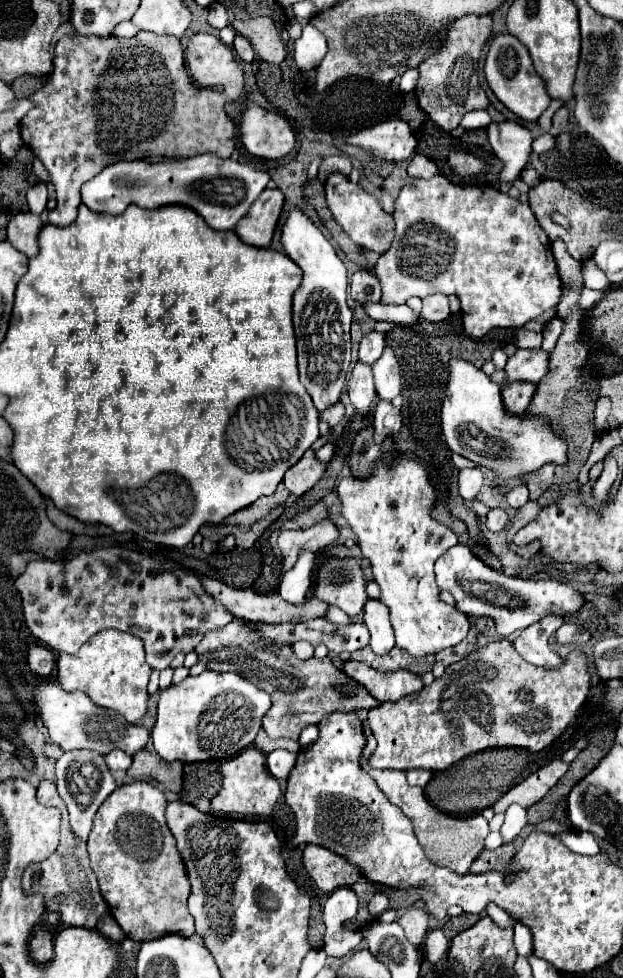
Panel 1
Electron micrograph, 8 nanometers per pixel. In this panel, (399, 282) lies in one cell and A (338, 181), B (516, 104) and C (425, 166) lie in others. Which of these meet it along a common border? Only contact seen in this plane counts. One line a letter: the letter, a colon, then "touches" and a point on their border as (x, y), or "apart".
A: touches (394, 235)
B: apart
C: touches (425, 178)

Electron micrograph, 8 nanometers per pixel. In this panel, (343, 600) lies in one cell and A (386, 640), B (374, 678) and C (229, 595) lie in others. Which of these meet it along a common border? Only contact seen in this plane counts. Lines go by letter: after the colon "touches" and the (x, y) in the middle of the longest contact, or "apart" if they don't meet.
A: touches (363, 608)
B: apart
C: touches (319, 599)

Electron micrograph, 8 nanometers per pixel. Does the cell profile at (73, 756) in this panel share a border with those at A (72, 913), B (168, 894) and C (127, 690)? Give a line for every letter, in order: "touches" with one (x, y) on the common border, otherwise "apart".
A: touches (68, 815)
B: touches (97, 810)
C: apart

